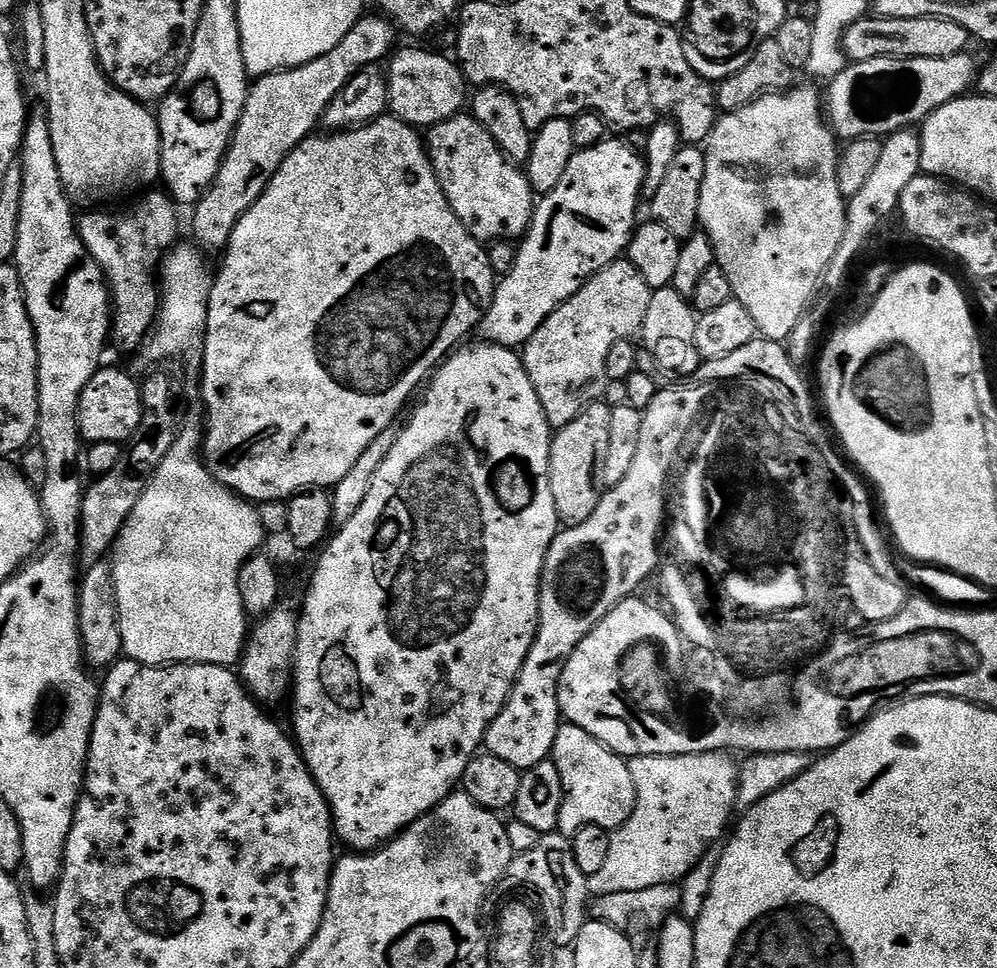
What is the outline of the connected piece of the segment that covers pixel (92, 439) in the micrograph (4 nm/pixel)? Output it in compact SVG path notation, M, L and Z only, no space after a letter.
M101 366L94 378L86 382L82 398L78 402L76 425L80 431L81 441L88 444L114 442L123 445L132 439L134 430L138 430L138 422L142 422L142 398L138 380L120 368Z

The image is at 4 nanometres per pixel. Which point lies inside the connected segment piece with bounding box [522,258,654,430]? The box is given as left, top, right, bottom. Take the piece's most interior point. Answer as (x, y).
(566, 358)

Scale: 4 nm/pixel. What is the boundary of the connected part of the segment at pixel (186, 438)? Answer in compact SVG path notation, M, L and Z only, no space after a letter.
M181 427L171 450L166 454L166 458L162 458L158 470L149 480L142 498L138 498L138 506L134 506L126 526L118 534L110 553L112 585L116 591L116 614L120 618L123 655L129 660L136 660L139 664L153 666L165 664L235 665L241 659L246 637L250 631L250 624L247 624L249 621L246 619L246 613L242 606L242 594L238 594L238 574L246 561L261 551L260 543L263 540L266 540L266 533L260 521L259 511L243 496L238 496L229 488L225 488L209 474L202 459L201 433L197 429L195 432L192 428Z

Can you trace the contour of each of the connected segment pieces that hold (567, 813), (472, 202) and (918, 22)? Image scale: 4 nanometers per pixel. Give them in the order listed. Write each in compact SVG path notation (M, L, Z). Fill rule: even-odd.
M564 722L554 738L550 759L558 768L558 778L562 778L564 791L564 801L560 807L559 835L570 838L586 826L615 830L628 821L636 805L636 791L625 757L602 746L602 742L586 734L582 726Z
M461 114L441 124L435 124L426 136L428 156L436 171L438 182L454 210L454 214L466 226L475 240L488 246L493 242L516 242L532 224L534 193L527 175L505 156L504 151L486 134L486 130L471 114Z
M865 18L854 22L844 32L843 49L849 61L869 60L870 58L950 58L965 51L970 38L962 26L954 22L942 22L942 18Z

